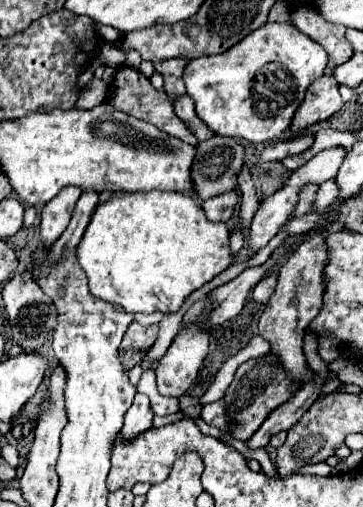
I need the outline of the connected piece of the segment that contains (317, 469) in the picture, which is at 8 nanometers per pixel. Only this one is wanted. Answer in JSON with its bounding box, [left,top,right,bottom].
[297,462,337,476]

